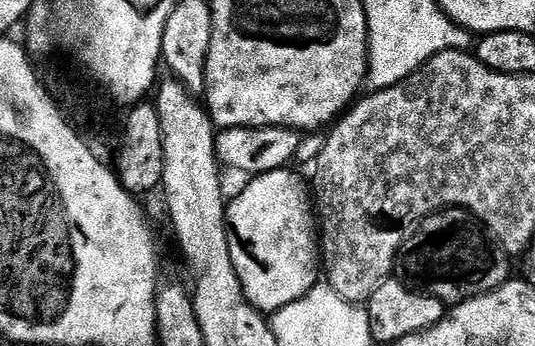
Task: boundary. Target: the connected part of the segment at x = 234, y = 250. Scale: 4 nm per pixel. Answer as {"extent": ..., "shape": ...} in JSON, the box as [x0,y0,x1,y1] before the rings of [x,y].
{"extent":[226,168,318,315],"shape":[[[291,168],[275,169],[269,173],[261,173],[253,176],[252,181],[236,198],[229,200],[226,205],[226,230],[229,245],[229,251],[232,253],[232,259],[235,262],[236,271],[242,275],[242,286],[244,299],[256,310],[264,315],[277,313],[282,307],[294,303],[299,297],[305,297],[311,290],[312,286],[318,281],[318,221],[314,216],[314,205],[310,200],[310,189],[296,173],[291,173]]]}

